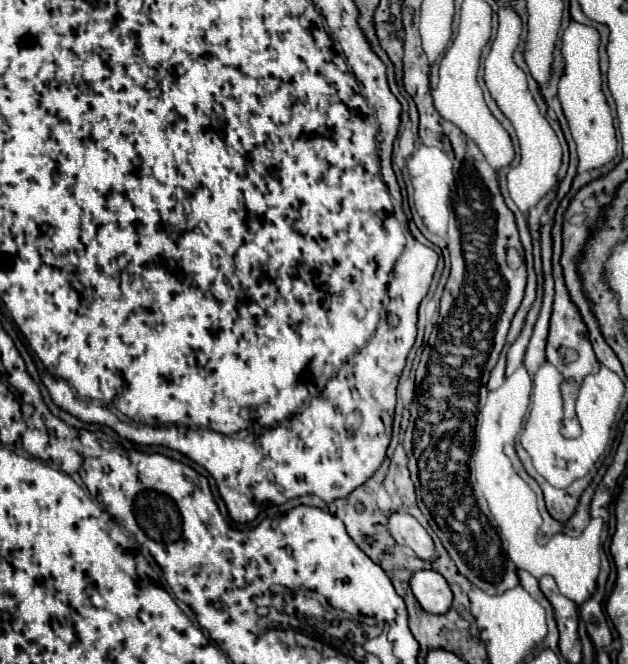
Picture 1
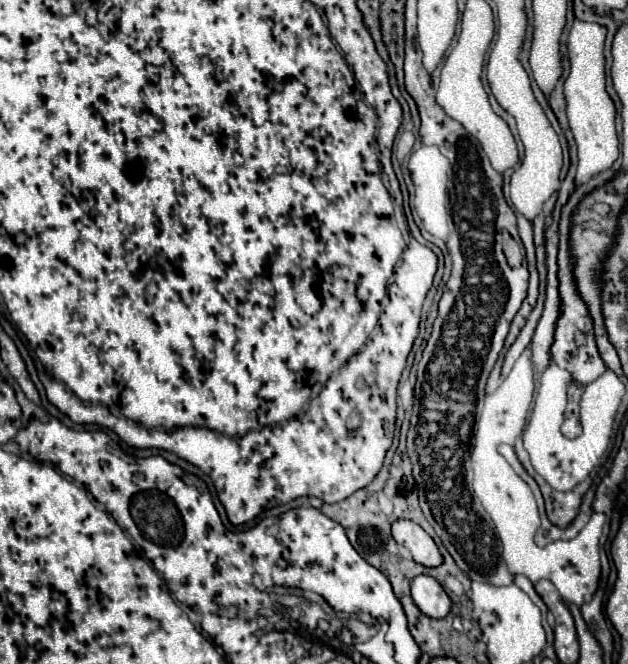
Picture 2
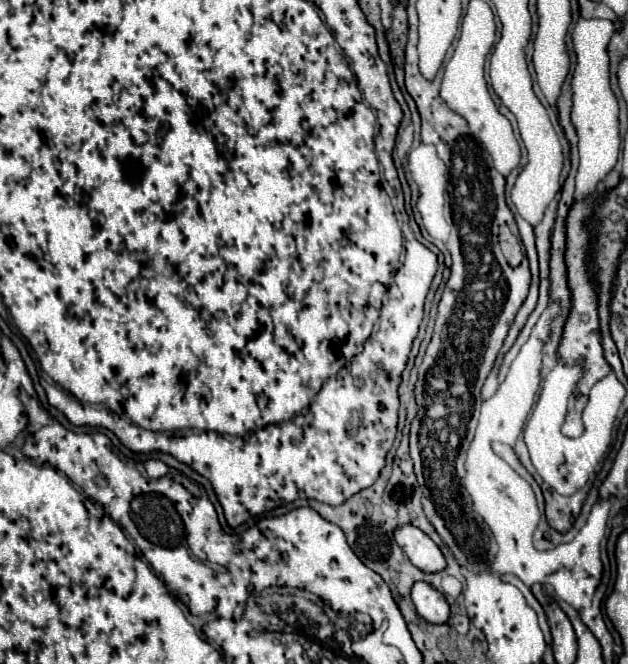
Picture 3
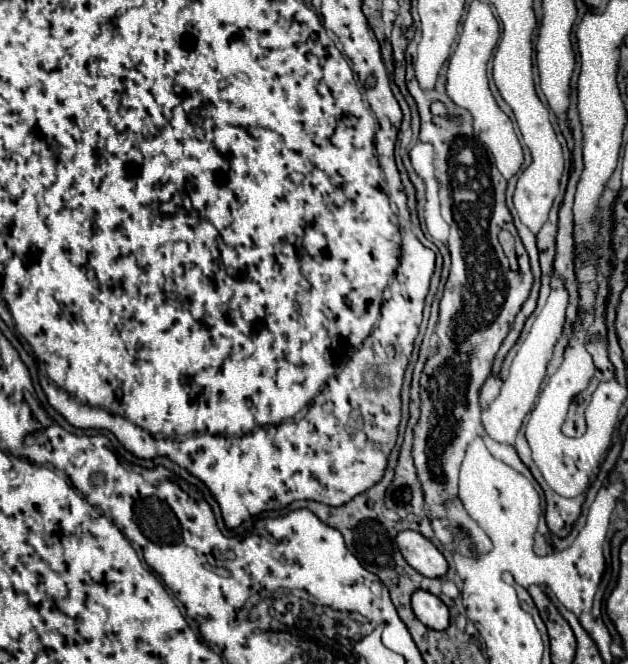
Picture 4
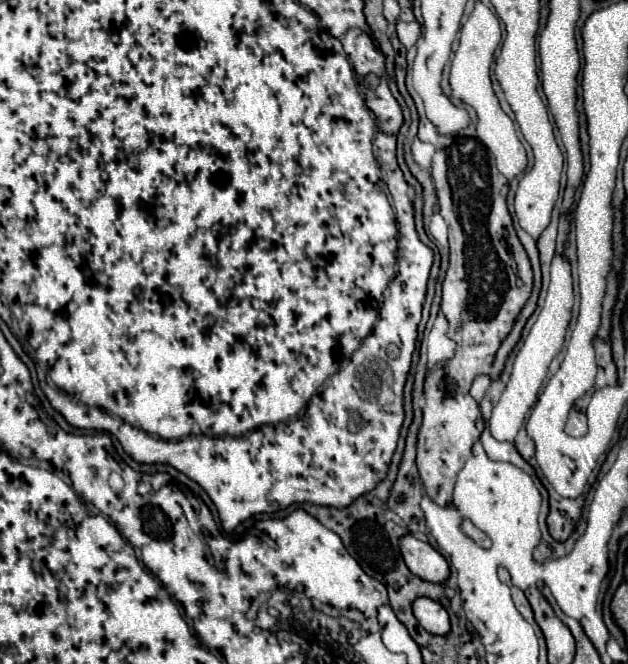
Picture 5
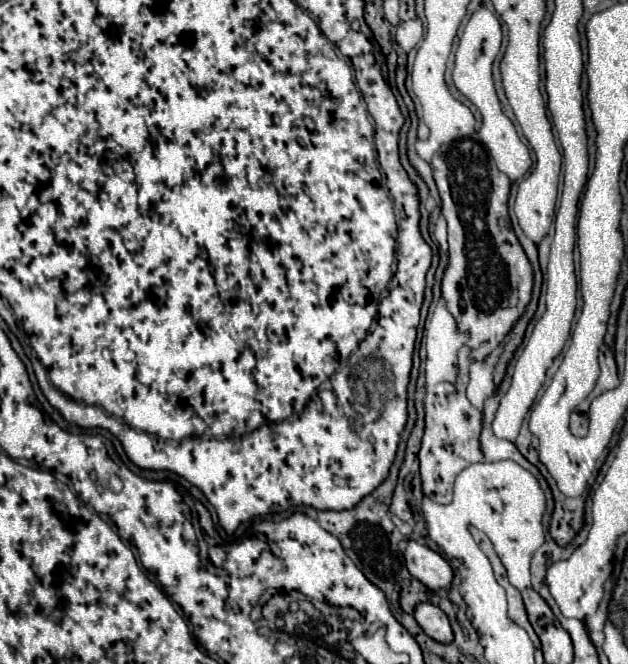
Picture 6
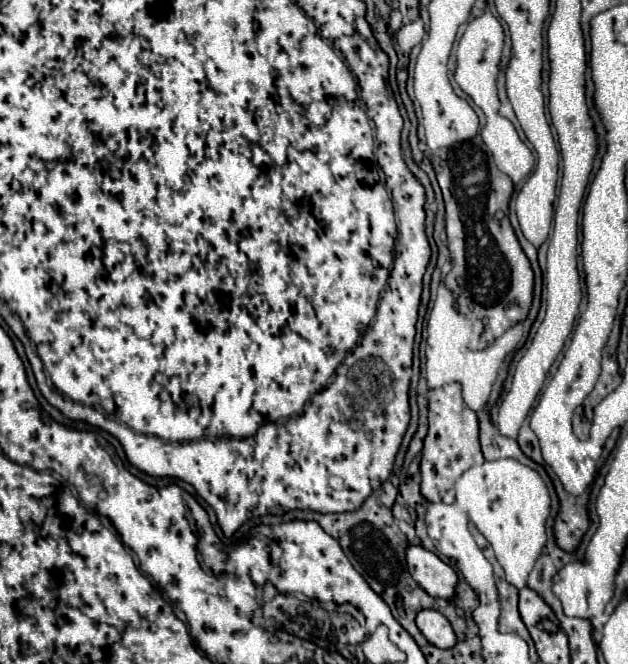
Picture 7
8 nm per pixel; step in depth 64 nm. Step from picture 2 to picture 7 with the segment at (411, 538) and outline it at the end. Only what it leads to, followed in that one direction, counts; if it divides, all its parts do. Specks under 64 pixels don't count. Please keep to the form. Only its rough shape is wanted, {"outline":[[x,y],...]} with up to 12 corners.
{"outline":[[422,546],[406,552],[408,572],[432,598],[452,600],[458,576]]}

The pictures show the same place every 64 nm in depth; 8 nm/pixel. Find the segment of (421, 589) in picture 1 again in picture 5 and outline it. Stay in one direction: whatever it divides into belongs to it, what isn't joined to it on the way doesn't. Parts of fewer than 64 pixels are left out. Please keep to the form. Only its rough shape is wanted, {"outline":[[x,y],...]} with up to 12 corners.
{"outline":[[430,598],[414,602],[414,616],[436,636],[450,632],[448,612]]}

